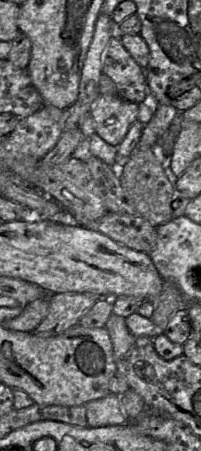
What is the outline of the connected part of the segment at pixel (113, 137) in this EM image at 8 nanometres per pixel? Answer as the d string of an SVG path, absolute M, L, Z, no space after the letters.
M117 94L99 95L89 112L95 122L95 134L112 146L118 146L137 121L139 106Z

